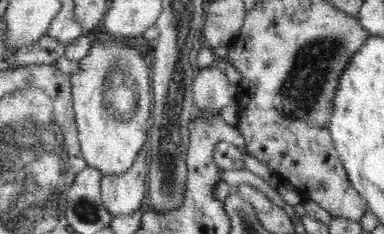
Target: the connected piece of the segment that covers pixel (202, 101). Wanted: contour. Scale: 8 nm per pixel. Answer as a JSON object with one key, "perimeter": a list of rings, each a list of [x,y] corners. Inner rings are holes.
{"perimeter":[[[217,63],[200,70],[192,83],[195,106],[208,105],[219,112],[224,105],[235,103],[237,87]]]}

